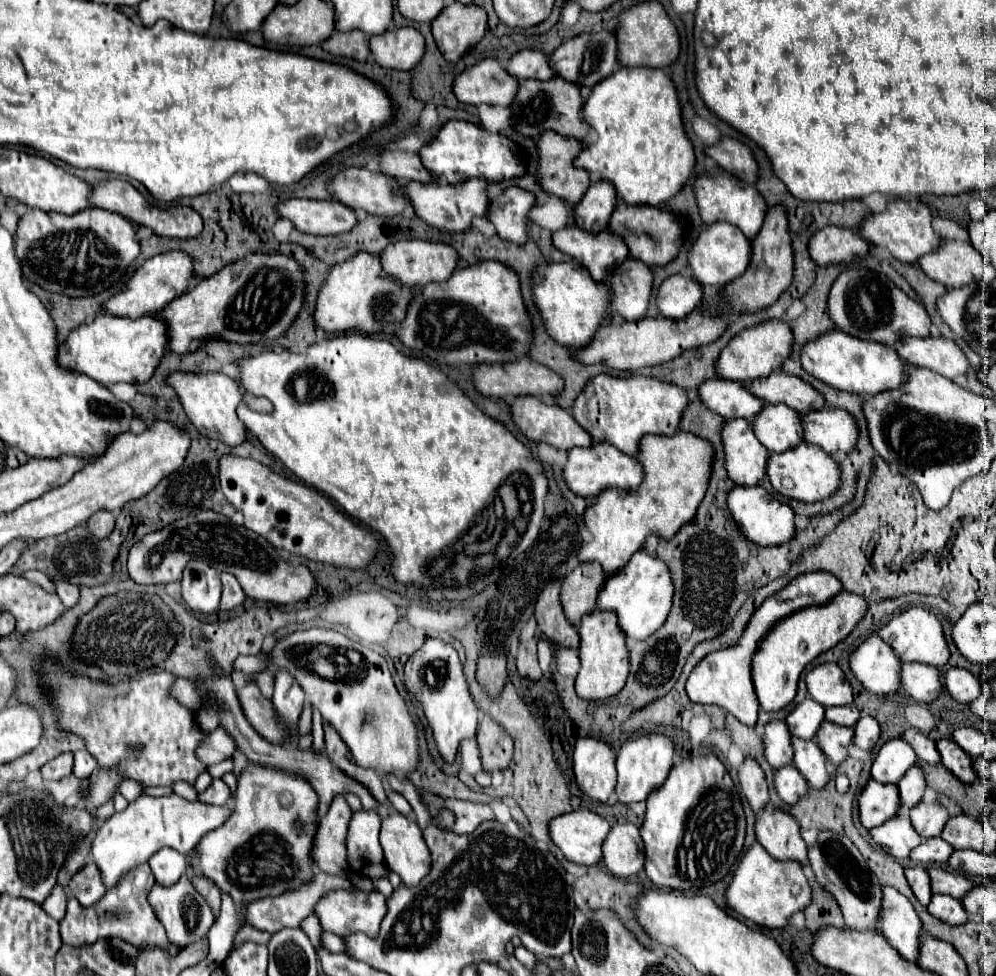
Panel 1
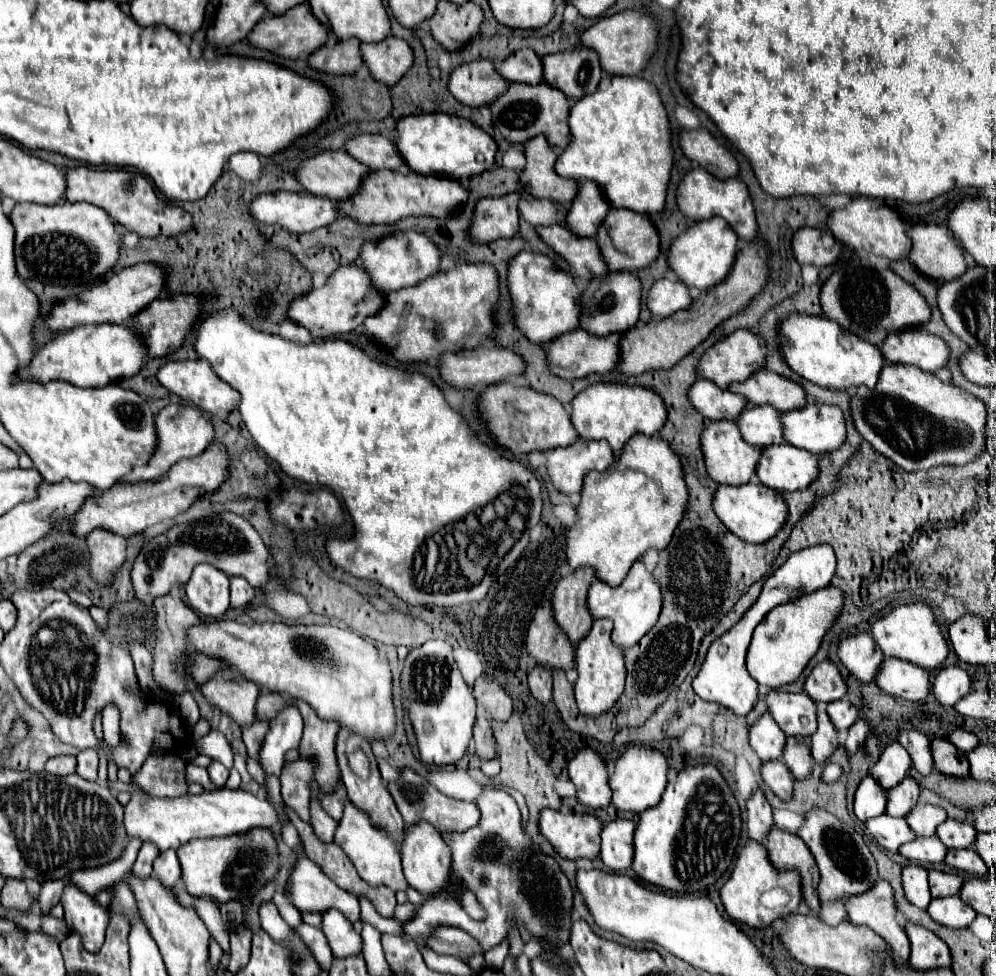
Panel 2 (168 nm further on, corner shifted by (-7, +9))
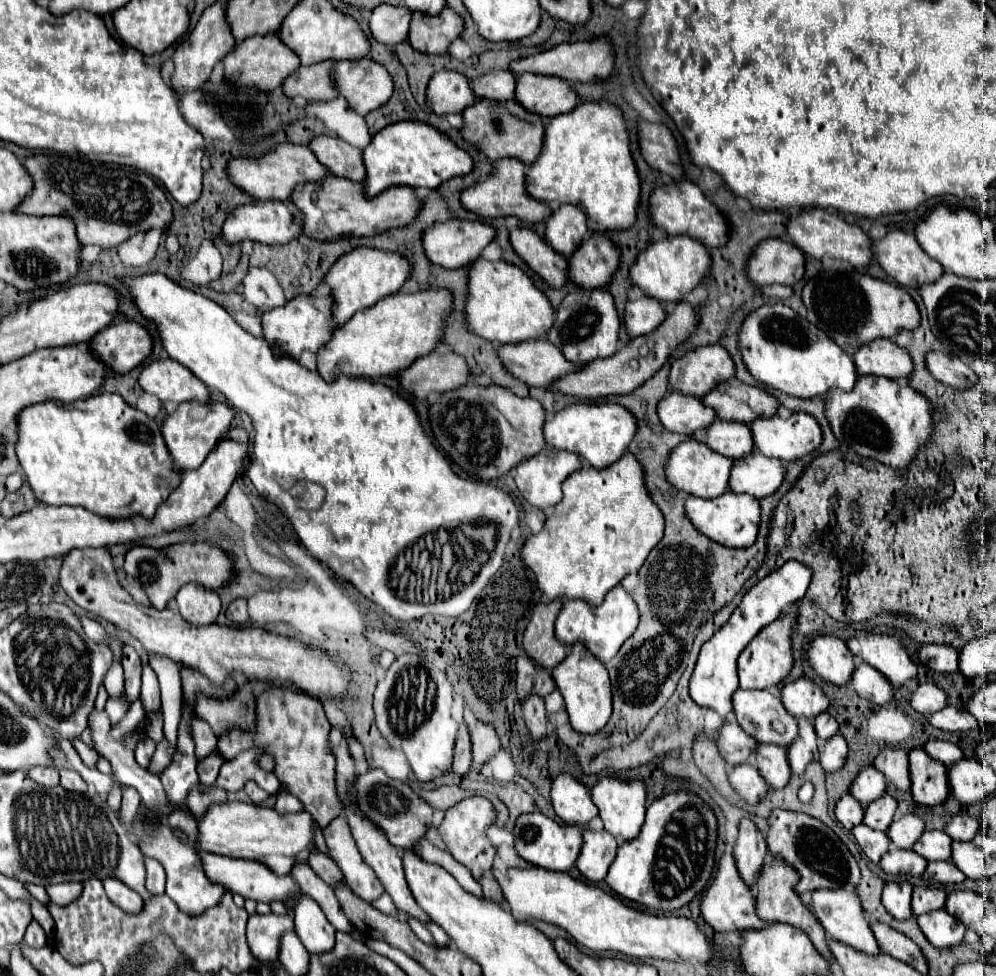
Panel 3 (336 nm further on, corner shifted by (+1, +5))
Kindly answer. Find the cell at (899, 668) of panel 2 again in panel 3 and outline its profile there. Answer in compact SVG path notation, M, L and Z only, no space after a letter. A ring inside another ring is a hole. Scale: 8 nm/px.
M859 662L853 676L851 676L851 686L853 690L875 704L885 704L889 702L889 698L893 696L893 686L885 680L885 676L881 672L877 672L875 668L871 668L865 662Z

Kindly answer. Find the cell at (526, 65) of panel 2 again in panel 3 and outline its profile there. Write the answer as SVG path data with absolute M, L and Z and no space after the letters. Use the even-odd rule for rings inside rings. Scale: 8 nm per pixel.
M493 70L489 74L483 74L471 82L471 88L479 100L497 100L503 98L511 100L515 94L515 76L507 70Z

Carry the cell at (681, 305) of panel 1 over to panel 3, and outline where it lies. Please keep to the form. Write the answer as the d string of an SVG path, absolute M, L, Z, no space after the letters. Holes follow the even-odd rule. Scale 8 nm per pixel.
M641 296L633 302L627 302L625 306L623 324L629 338L637 338L637 336L653 332L663 320L665 320L665 310L661 302L649 296Z

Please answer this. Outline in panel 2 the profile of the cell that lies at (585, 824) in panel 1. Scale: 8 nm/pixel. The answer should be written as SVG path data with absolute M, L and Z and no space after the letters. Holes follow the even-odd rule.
M543 810L539 816L541 834L553 844L553 848L563 858L571 858L571 860L579 860L579 858L593 860L599 856L601 828L603 828L603 822L593 814L571 814L571 812L561 812L561 810Z

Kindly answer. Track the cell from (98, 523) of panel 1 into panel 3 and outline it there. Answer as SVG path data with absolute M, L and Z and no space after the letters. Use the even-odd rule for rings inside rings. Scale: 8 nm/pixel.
M81 548L81 550L73 550L63 558L63 566L59 570L59 584L61 588L67 592L67 596L81 606L85 612L103 618L123 630L127 630L133 638L137 638L143 648L147 652L155 652L161 656L167 656L175 662L181 662L183 666L191 666L199 672L203 672L213 684L223 684L225 676L231 676L233 672L243 672L247 676L247 680L259 680L259 682L295 682L301 688L305 688L307 692L315 692L321 694L325 698L333 698L333 696L341 696L347 686L349 686L349 672L343 664L337 664L327 652L323 650L313 650L307 648L303 642L293 640L293 638L285 638L261 628L229 628L229 626L219 626L219 624L209 624L209 626L189 626L185 624L185 620L165 608L165 610L155 610L151 606L143 606L133 602L133 598L119 586L117 576L115 576L115 560L111 556L111 552L107 548Z

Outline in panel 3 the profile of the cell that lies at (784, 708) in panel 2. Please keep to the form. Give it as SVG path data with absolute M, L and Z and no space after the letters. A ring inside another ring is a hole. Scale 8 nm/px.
M735 690L733 694L733 714L737 724L741 724L743 732L753 736L759 744L777 744L787 748L797 736L797 720L785 712L781 700L767 690Z

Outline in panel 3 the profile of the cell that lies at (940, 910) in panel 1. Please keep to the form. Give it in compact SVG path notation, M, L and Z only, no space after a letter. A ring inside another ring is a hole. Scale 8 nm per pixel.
M945 910L917 916L917 924L935 948L951 948L961 944L965 938L965 926Z

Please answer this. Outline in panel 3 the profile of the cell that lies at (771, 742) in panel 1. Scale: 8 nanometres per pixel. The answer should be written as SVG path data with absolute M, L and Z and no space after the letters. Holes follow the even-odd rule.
M725 720L719 728L719 736L717 736L717 750L719 756L729 764L729 766L737 766L743 762L751 760L751 752L757 748L757 742L747 736L739 724L735 724L735 720Z

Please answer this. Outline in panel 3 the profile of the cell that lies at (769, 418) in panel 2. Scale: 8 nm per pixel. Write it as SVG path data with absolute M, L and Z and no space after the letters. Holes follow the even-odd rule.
M715 420L707 426L705 438L701 440L707 448L713 452L727 456L731 460L737 460L741 456L747 456L753 452L753 436L749 426L741 422L727 422L727 420Z

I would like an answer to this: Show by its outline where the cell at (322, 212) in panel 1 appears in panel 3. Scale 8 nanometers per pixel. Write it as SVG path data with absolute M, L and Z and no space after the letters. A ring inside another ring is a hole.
M267 200L267 202L255 202L255 204L245 204L235 208L223 228L221 228L221 238L225 244L237 244L243 240L251 240L251 242L261 242L261 244L285 244L291 238L295 238L297 234L301 234L303 224L301 224L301 212L297 208L293 208L291 202L275 202L275 200Z

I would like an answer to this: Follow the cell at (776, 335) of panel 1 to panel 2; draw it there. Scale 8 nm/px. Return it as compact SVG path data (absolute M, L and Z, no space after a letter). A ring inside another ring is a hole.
M737 330L731 336L719 340L717 344L713 344L705 352L701 362L697 364L697 372L699 372L699 376L705 376L707 380L713 380L719 388L727 388L729 384L747 380L749 374L761 370L765 366L765 358L767 358L765 338L751 332L751 330Z

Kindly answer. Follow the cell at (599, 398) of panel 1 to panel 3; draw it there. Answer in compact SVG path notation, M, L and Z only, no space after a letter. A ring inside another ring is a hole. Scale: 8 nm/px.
M571 404L545 422L543 434L549 448L577 452L589 466L601 470L621 458L637 432L637 420L617 404Z

